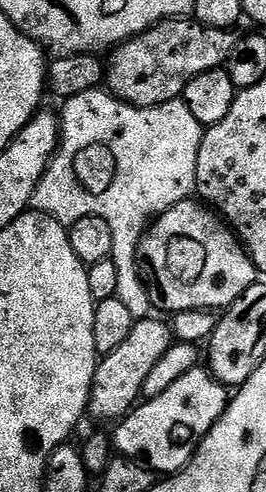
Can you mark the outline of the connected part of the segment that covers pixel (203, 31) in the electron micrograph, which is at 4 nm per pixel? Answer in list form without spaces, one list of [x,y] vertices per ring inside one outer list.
[[[196,18],[161,20],[158,24],[151,25],[146,32],[124,40],[108,53],[105,84],[114,96],[136,108],[154,108],[172,100],[182,99],[189,83],[199,78],[199,74],[207,74],[211,70],[228,65],[231,50],[235,50],[238,39],[238,33],[232,28],[212,28],[200,24]]]

